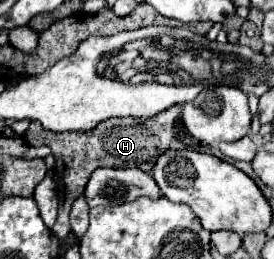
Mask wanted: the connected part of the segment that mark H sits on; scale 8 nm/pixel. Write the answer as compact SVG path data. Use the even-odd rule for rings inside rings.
M174 105L166 109L164 113L158 113L148 119L136 119L136 117L118 117L118 119L108 119L98 123L92 131L66 131L66 133L54 133L46 131L38 121L32 121L30 127L24 133L24 139L32 147L40 145L50 145L52 155L56 159L56 183L58 183L58 197L60 197L60 207L58 207L58 219L54 225L54 235L58 239L64 239L70 233L70 223L68 223L68 213L78 195L84 193L86 181L90 173L98 167L114 167L114 169L126 169L126 167L138 167L142 171L152 171L154 161L158 155L162 155L170 141L174 139L174 121L180 115L180 105Z

